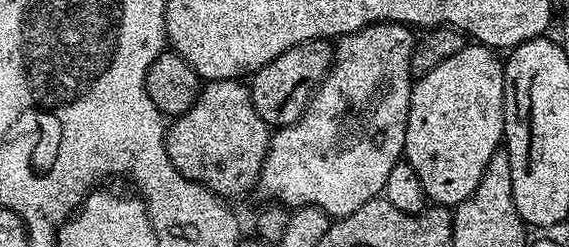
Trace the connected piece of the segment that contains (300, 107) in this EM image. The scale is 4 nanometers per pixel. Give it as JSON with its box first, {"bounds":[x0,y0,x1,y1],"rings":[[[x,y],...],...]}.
{"bounds":[249,40,334,127],"rings":[[[329,40],[305,41],[272,59],[264,67],[260,67],[249,78],[252,107],[256,107],[256,115],[264,119],[271,127],[291,125],[300,119],[306,105],[314,95],[318,84],[326,78],[330,70],[330,62],[334,59],[334,50]]]}

